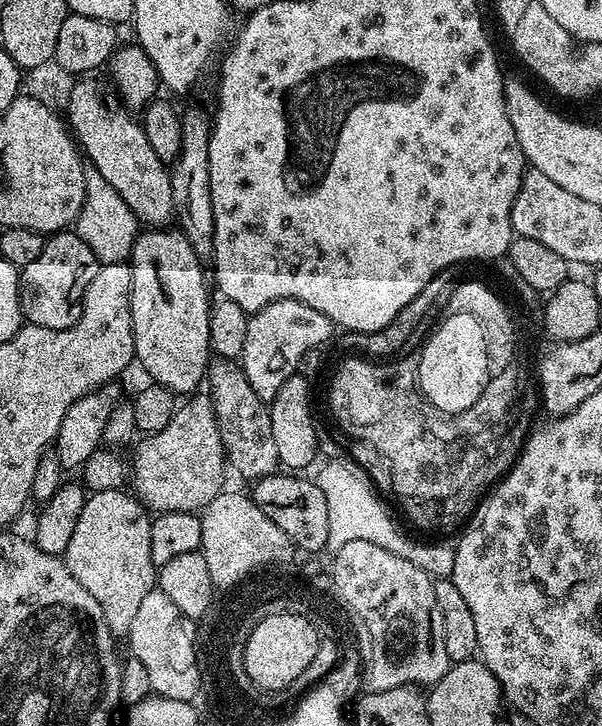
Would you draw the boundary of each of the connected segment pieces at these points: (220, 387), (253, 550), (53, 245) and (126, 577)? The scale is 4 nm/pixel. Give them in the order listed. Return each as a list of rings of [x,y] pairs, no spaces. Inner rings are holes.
[[[213,359],[206,373],[206,384],[207,387],[212,387],[212,405],[231,471],[233,468],[234,471],[241,472],[248,482],[273,475],[281,463],[278,449],[274,446],[274,430],[270,430],[269,405],[258,398],[258,394],[254,394],[254,386],[250,386],[243,368],[231,360]]]
[[[222,490],[199,513],[202,526],[202,542],[199,551],[204,553],[210,574],[220,580],[220,584],[231,584],[237,577],[261,561],[283,559],[287,555],[286,545],[292,540],[266,518],[251,495]]]
[[[75,230],[51,233],[42,246],[42,254],[20,269],[20,315],[27,323],[50,330],[66,330],[78,322],[86,286],[98,274],[99,262]]]
[[[115,488],[91,493],[82,506],[82,514],[70,538],[70,546],[66,546],[62,557],[64,565],[94,594],[98,606],[102,606],[102,614],[110,626],[113,636],[123,637],[130,630],[130,622],[134,622],[134,614],[138,605],[146,599],[146,594],[157,587],[158,566],[150,558],[150,530],[152,529],[152,516],[131,491]]]

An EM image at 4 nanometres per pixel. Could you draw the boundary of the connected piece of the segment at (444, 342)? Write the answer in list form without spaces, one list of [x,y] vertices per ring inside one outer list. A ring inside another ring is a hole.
[[[448,314],[436,325],[432,337],[425,342],[424,349],[420,348],[418,352],[418,392],[436,407],[433,409],[437,413],[459,414],[470,410],[470,406],[478,402],[490,379],[486,338],[482,334],[482,326],[478,326],[478,318],[470,314]]]

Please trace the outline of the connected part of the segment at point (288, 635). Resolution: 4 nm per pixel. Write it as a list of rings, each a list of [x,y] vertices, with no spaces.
[[[298,613],[288,616],[272,614],[264,623],[258,622],[245,644],[245,672],[248,680],[264,693],[276,694],[288,690],[310,664],[312,652],[318,645],[316,636],[310,622],[300,618]]]

